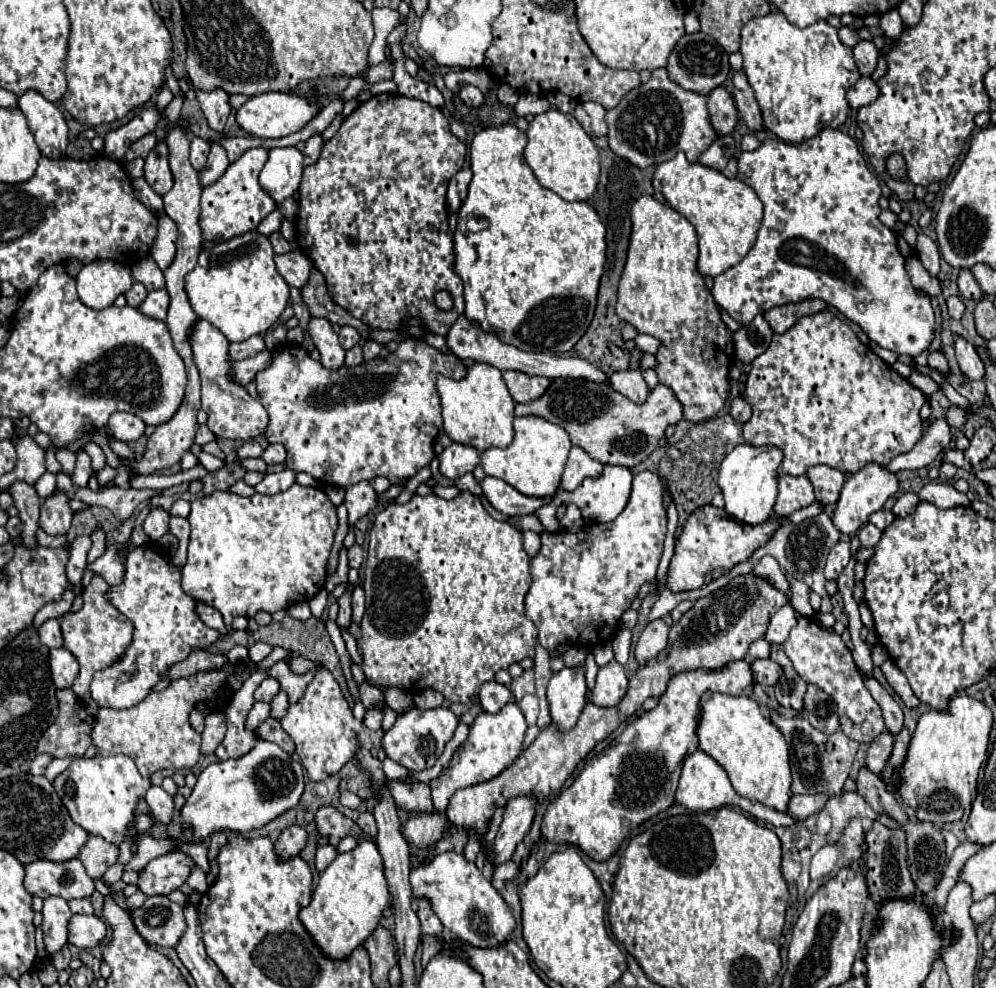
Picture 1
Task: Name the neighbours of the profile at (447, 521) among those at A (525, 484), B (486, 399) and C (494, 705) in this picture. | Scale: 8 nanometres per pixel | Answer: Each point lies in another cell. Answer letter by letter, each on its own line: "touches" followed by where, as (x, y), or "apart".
A: apart
B: apart
C: touches (480, 687)

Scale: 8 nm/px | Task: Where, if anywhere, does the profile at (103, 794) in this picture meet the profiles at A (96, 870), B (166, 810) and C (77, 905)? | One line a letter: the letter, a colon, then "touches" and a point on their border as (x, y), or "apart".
A: touches (105, 840)
B: touches (146, 792)
C: apart

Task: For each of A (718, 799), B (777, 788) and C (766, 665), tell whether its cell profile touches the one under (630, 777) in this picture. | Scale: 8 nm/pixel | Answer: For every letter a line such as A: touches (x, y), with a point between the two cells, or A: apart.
A: touches (680, 773)
B: touches (701, 708)
C: touches (751, 672)

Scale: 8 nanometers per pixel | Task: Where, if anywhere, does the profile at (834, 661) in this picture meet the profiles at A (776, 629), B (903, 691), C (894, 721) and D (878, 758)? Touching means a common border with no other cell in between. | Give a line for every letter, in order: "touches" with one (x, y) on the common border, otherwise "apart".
A: touches (790, 630)
B: apart
C: touches (875, 701)
D: touches (876, 737)

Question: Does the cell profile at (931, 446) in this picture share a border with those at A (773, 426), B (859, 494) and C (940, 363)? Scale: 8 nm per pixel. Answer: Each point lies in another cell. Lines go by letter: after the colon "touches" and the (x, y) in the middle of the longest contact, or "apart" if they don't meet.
A: touches (911, 448)
B: touches (890, 470)
C: apart

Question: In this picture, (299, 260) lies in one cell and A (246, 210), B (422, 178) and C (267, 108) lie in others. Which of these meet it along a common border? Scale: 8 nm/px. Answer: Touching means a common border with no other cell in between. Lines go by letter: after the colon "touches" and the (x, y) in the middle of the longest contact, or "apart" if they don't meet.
A: apart
B: touches (306, 256)
C: apart

